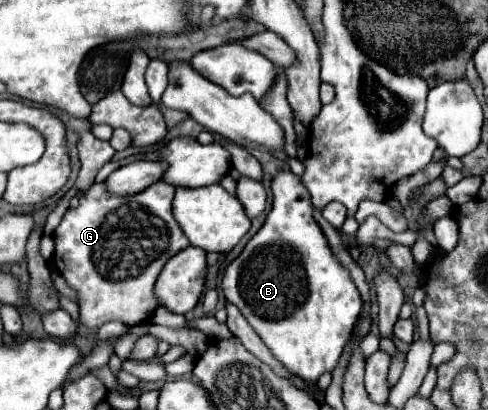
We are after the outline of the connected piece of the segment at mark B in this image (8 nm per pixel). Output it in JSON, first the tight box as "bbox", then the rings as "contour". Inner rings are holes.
{"bbox":[221,171,363,383],"contour":[[[281,171],[271,189],[273,209],[265,225],[225,269],[221,287],[227,301],[239,307],[277,361],[293,375],[315,383],[323,373],[337,367],[363,301],[315,223],[309,191],[301,185],[301,179],[291,171]]]}

